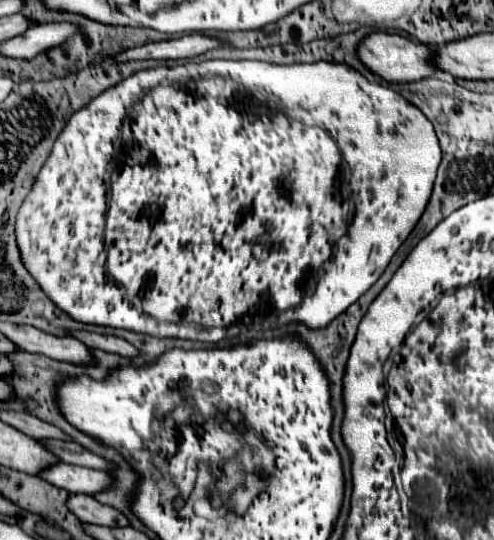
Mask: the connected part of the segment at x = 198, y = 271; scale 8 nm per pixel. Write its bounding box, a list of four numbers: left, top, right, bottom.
[17,61,441,337]

